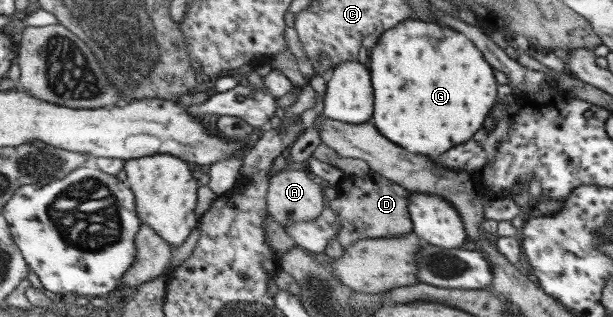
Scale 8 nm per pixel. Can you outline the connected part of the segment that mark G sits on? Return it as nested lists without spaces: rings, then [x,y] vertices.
[[[417,18],[406,20],[380,36],[377,45],[370,51],[369,62],[374,72],[374,88],[378,92],[374,124],[384,136],[420,156],[438,156],[456,144],[468,142],[480,130],[496,102],[498,86],[494,80],[494,70],[482,58],[482,52],[465,34],[440,28],[438,24]]]

